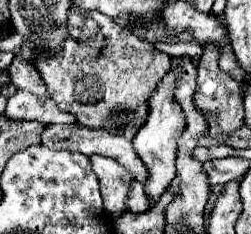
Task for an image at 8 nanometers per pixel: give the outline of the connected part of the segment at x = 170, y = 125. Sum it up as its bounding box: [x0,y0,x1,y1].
[133,67,185,203]

